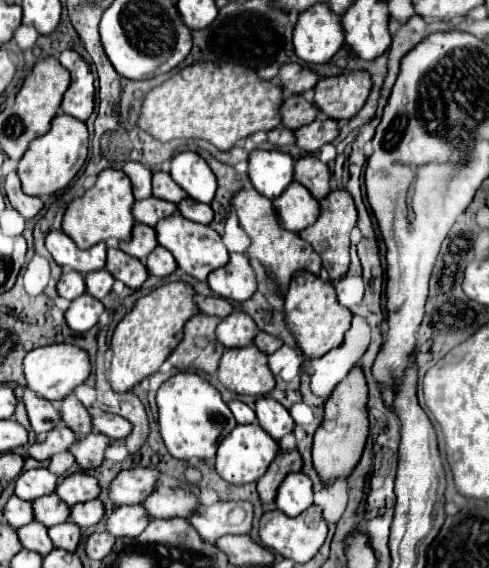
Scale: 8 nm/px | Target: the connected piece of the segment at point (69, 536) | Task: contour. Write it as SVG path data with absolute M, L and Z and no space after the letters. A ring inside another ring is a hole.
M65 522L49 528L49 536L55 544L55 548L63 548L69 552L75 552L81 542L81 528L75 522Z

